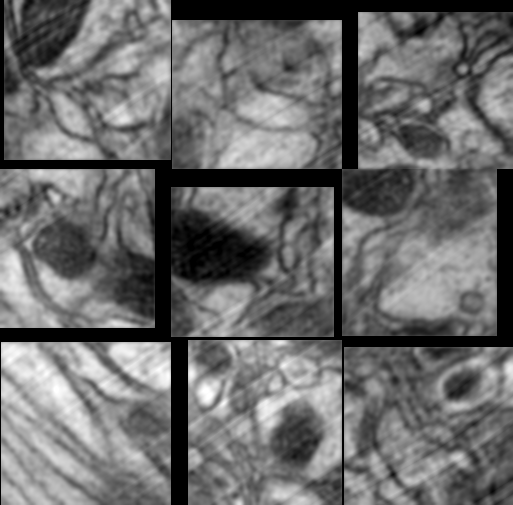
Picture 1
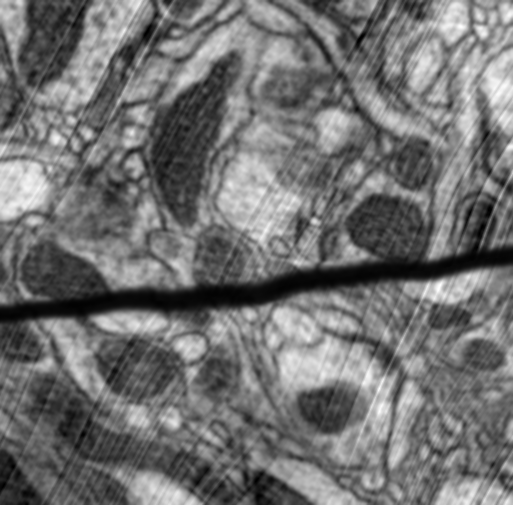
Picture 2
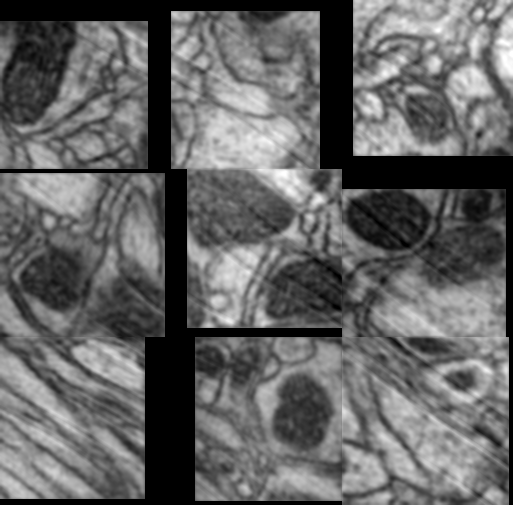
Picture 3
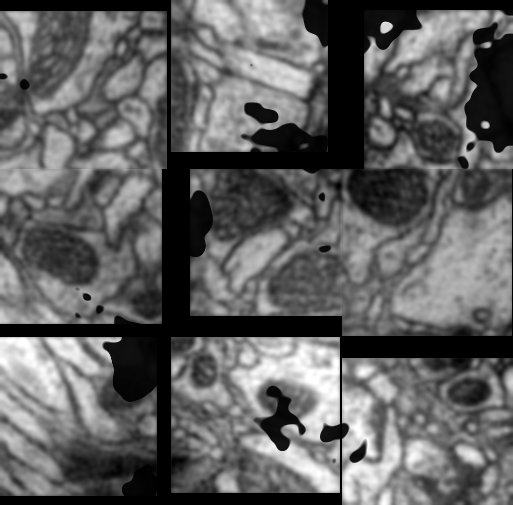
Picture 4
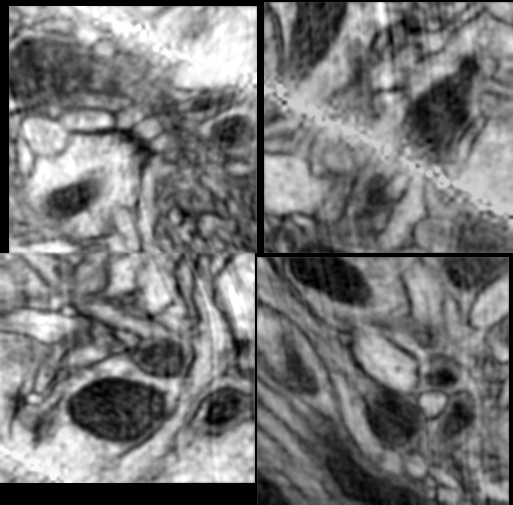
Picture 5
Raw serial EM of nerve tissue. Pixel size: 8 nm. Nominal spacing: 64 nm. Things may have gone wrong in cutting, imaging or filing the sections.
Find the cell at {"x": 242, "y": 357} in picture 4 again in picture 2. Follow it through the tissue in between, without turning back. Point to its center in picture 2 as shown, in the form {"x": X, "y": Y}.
{"x": 273, "y": 336}

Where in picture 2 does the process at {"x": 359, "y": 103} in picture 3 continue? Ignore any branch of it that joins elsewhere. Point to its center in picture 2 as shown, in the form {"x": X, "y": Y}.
{"x": 349, "y": 180}

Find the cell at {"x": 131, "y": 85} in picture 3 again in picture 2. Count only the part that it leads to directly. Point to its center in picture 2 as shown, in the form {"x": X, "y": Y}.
{"x": 182, "y": 48}

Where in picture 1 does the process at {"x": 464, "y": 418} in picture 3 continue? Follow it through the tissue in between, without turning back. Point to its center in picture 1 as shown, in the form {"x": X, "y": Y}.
{"x": 438, "y": 433}

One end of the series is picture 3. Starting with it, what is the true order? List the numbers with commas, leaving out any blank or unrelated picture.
3, 1, 4, 5, 2

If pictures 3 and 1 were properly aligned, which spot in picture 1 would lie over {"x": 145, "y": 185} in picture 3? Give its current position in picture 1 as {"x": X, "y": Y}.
{"x": 137, "y": 190}

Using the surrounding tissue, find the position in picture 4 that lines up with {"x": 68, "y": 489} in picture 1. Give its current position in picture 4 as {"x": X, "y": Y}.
{"x": 50, "y": 464}

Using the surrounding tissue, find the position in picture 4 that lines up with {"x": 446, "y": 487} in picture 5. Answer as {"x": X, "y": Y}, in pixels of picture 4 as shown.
{"x": 198, "y": 435}

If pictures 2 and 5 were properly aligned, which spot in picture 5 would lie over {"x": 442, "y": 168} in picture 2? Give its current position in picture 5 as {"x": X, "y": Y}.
{"x": 196, "y": 367}

